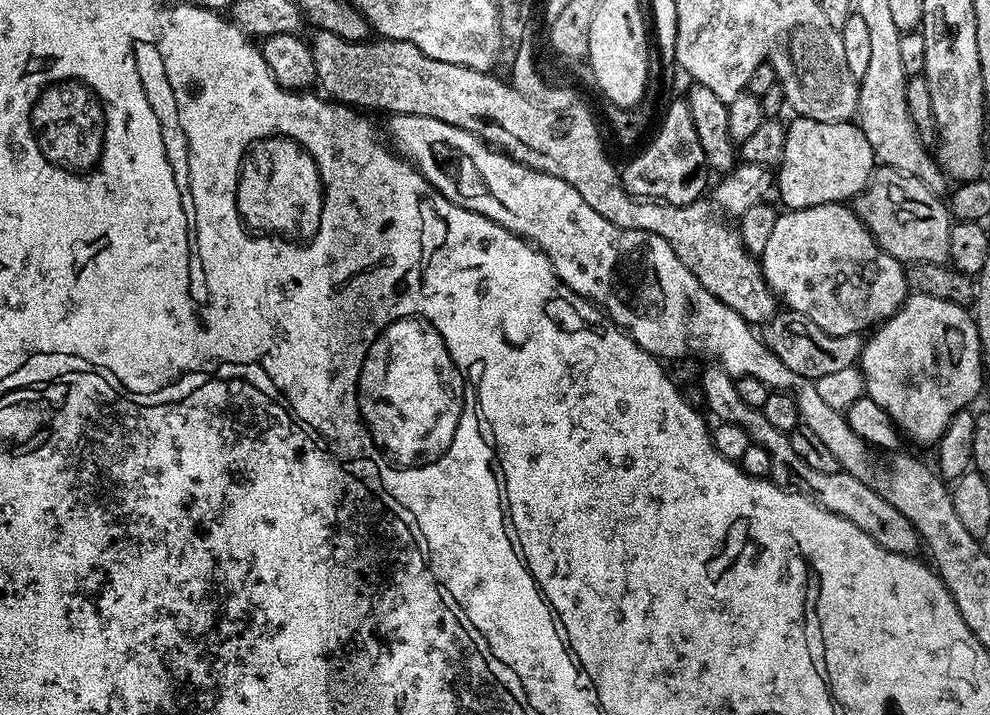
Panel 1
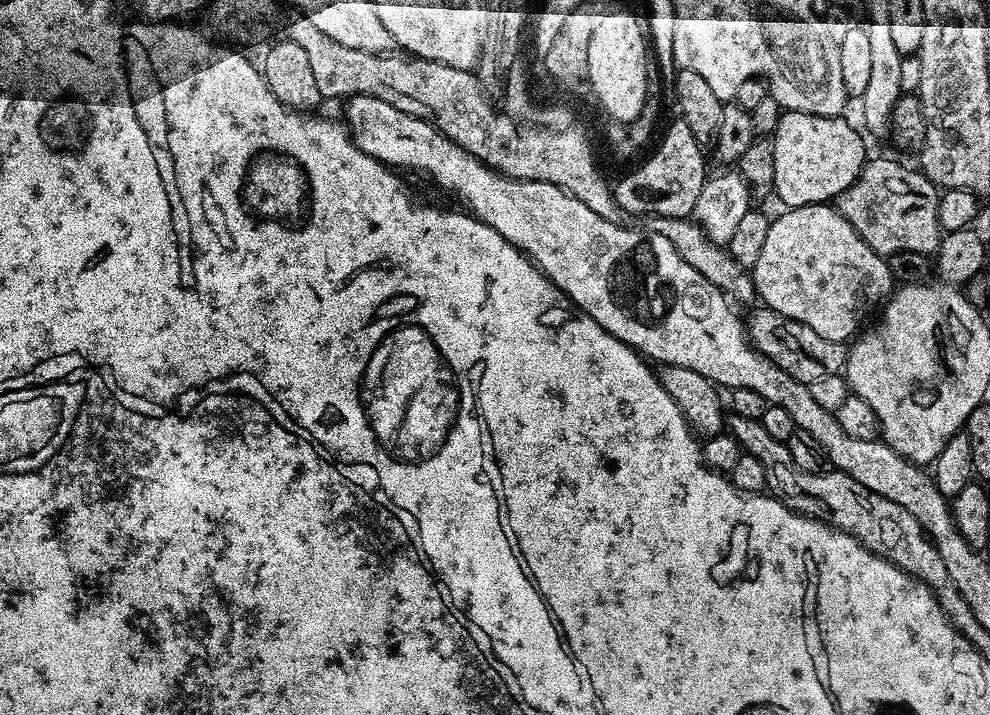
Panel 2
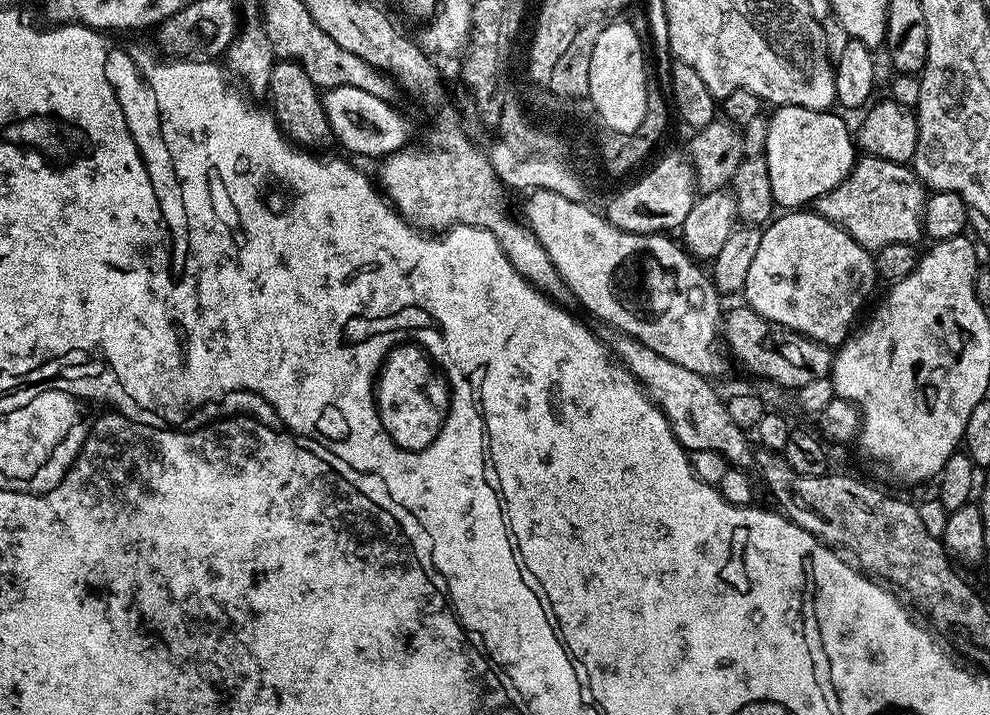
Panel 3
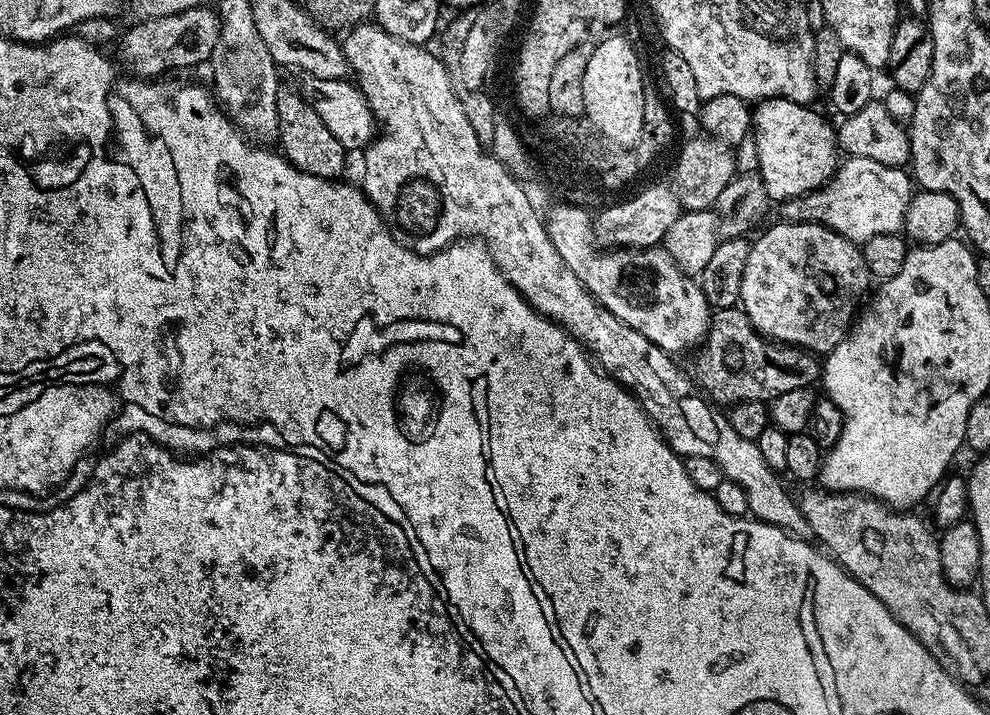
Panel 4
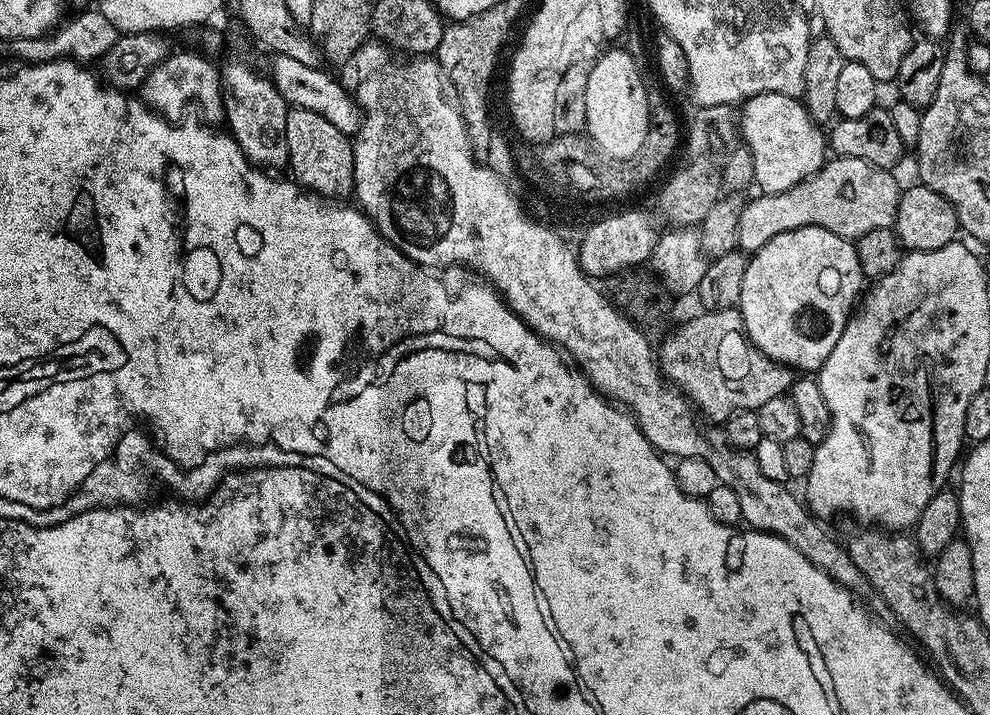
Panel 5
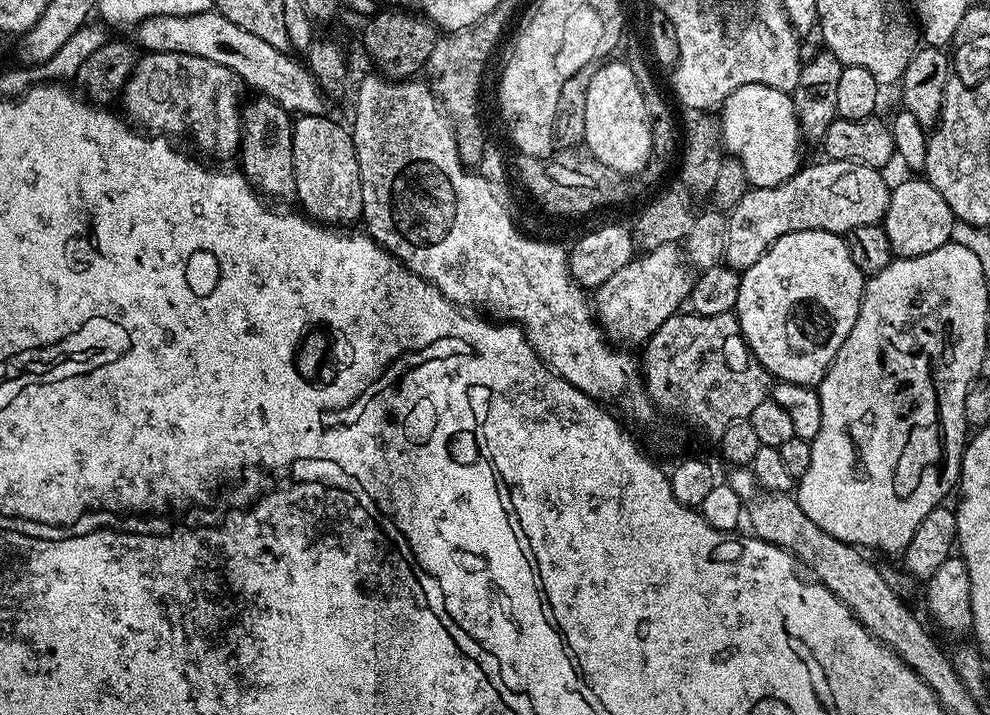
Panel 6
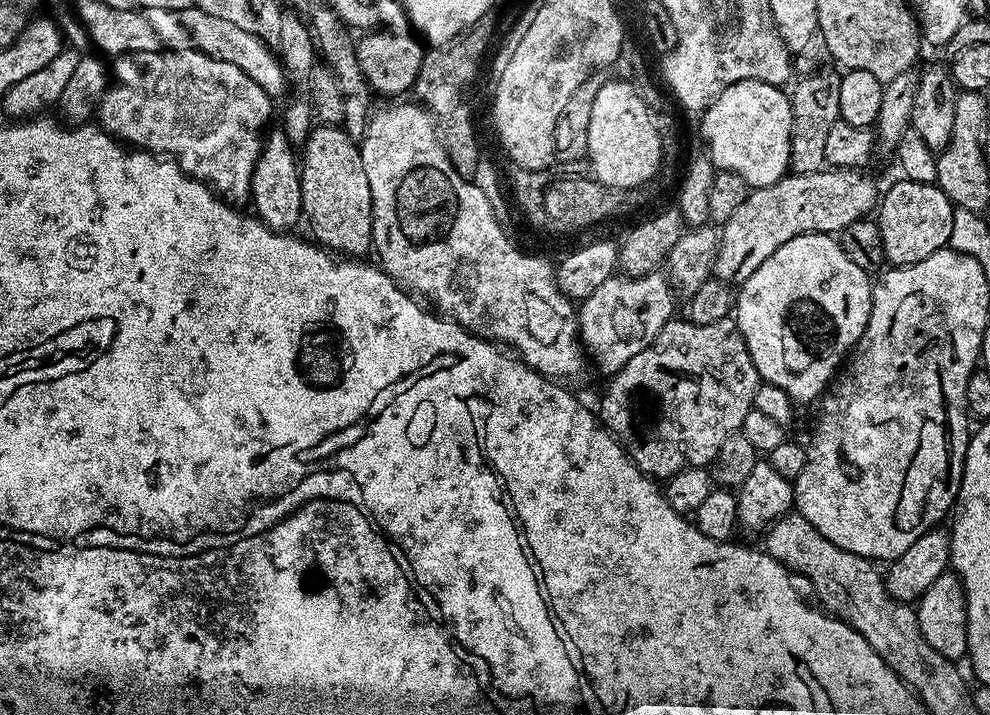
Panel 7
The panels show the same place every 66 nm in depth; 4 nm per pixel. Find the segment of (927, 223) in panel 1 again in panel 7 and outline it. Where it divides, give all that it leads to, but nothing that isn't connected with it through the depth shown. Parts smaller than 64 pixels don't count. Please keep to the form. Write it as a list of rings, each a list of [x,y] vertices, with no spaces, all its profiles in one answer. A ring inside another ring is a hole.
[[[828,168],[814,174],[785,174],[774,186],[765,188],[753,188],[749,191],[745,201],[742,202],[734,214],[730,215],[719,229],[720,251],[716,253],[716,263],[714,265],[715,279],[723,284],[739,286],[744,283],[778,246],[790,242],[790,238],[810,234],[811,232],[827,232],[829,234],[839,234],[843,228],[850,226],[850,222],[858,222],[869,215],[868,212],[877,207],[878,188],[868,177],[869,173],[855,168]]]

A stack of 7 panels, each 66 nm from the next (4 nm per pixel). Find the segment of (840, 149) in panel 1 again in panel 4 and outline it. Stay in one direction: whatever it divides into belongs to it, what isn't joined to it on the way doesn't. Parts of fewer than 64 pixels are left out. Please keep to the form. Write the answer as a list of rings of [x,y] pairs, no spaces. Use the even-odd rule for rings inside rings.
[[[762,100],[754,108],[754,135],[757,140],[760,177],[768,191],[769,201],[783,202],[813,192],[832,179],[838,167],[838,132],[815,112],[815,107],[789,100]]]

